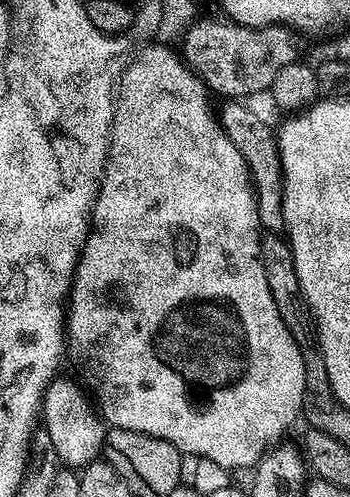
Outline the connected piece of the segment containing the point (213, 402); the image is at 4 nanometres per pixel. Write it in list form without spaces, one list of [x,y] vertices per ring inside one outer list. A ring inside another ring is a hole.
[[[159,42],[151,43],[143,47],[138,57],[127,63],[120,81],[120,91],[116,96],[116,107],[114,110],[114,128],[110,132],[110,155],[106,157],[106,171],[102,174],[102,182],[98,190],[98,197],[94,199],[94,206],[86,241],[82,244],[82,250],[78,254],[78,267],[74,270],[74,283],[70,286],[68,297],[68,311],[64,316],[64,328],[68,333],[68,352],[74,355],[74,360],[78,363],[78,368],[82,371],[81,379],[85,387],[92,393],[96,401],[97,411],[100,413],[103,421],[111,428],[123,428],[124,430],[136,430],[156,438],[164,438],[172,442],[187,457],[203,456],[206,460],[211,460],[218,468],[250,468],[253,464],[261,465],[263,463],[262,455],[293,426],[299,423],[302,414],[302,403],[306,397],[306,356],[302,348],[297,344],[295,333],[284,326],[284,318],[280,318],[280,310],[276,310],[276,302],[272,298],[272,290],[268,290],[268,278],[266,277],[266,267],[262,264],[262,236],[260,235],[260,225],[258,222],[258,201],[254,199],[254,189],[250,183],[250,172],[246,169],[244,158],[236,146],[224,134],[219,117],[210,109],[211,97],[208,95],[208,89],[191,68],[187,68],[181,55],[170,48],[165,48]]]

